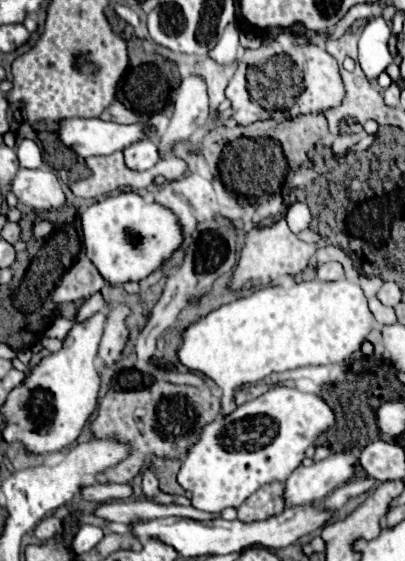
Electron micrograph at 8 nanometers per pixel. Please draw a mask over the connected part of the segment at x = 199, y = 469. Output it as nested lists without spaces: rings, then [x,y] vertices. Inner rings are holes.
[[[272,388],[202,428],[198,442],[188,448],[182,460],[178,484],[192,492],[192,506],[198,510],[238,508],[260,486],[284,482],[304,460],[306,448],[332,426],[334,412],[316,394]]]

